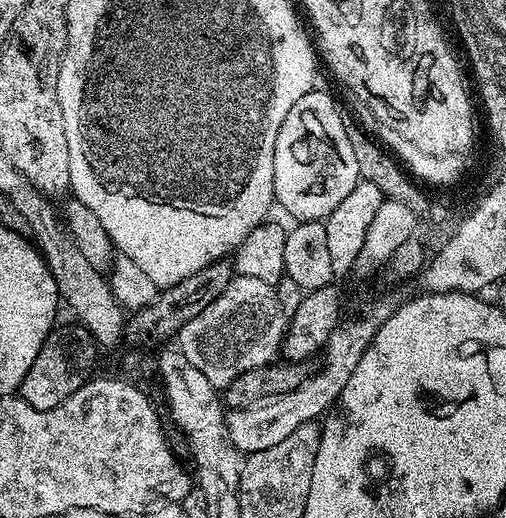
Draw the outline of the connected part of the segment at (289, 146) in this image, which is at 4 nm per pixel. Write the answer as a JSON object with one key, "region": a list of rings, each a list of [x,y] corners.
{"region":[[[313,90],[308,92],[294,106],[290,106],[290,114],[286,114],[286,122],[282,122],[282,130],[278,130],[278,138],[274,142],[274,194],[275,203],[280,204],[297,221],[323,221],[343,198],[354,190],[361,182],[357,159],[354,158],[353,147],[346,136],[345,127],[340,115],[341,105],[328,92]]]}

